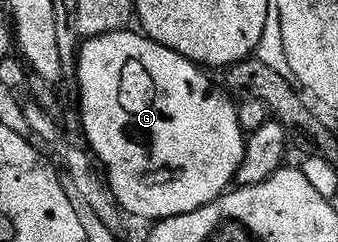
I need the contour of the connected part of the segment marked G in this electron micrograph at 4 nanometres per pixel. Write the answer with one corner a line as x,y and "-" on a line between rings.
125,29
116,33
106,33
100,37
86,38
78,52
78,61
79,91
83,95
83,133
87,136
88,141
86,144
89,146
90,152
97,158
98,164
100,166
103,164
107,168
106,180
109,182
110,189
124,214
130,215
132,213
135,217
144,217
145,220
151,221
150,223
158,223
165,220
166,217
176,217
197,211
201,207
213,203
232,188
238,175
238,169
242,165
247,145
243,127
239,122
239,110
236,102
222,88
219,90
203,74
206,72
200,66
169,47
158,45
142,32

